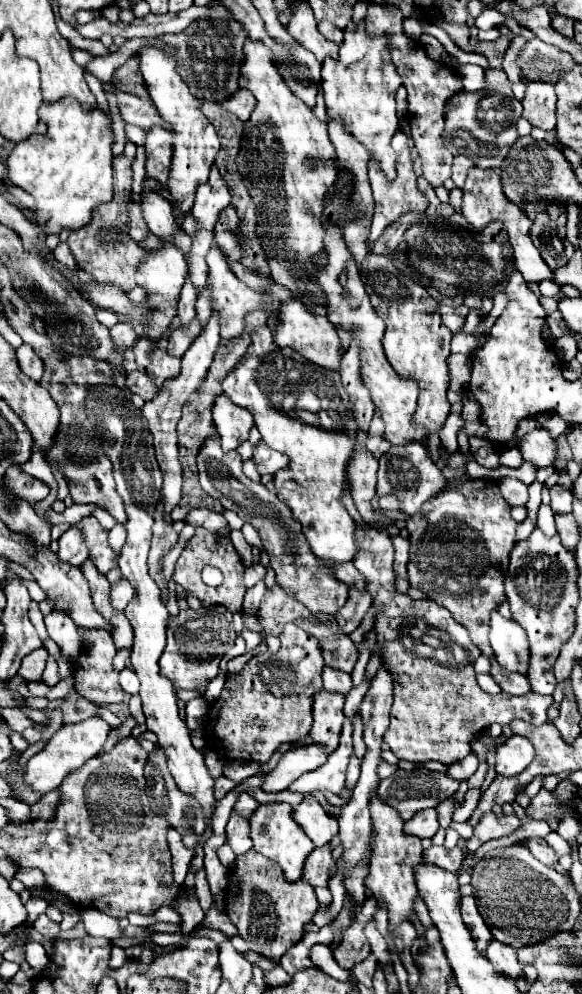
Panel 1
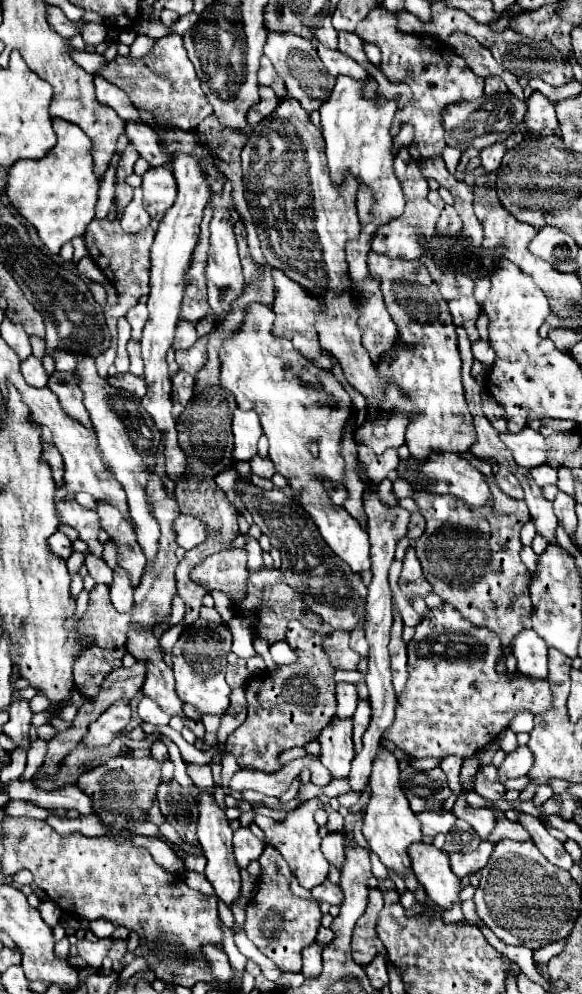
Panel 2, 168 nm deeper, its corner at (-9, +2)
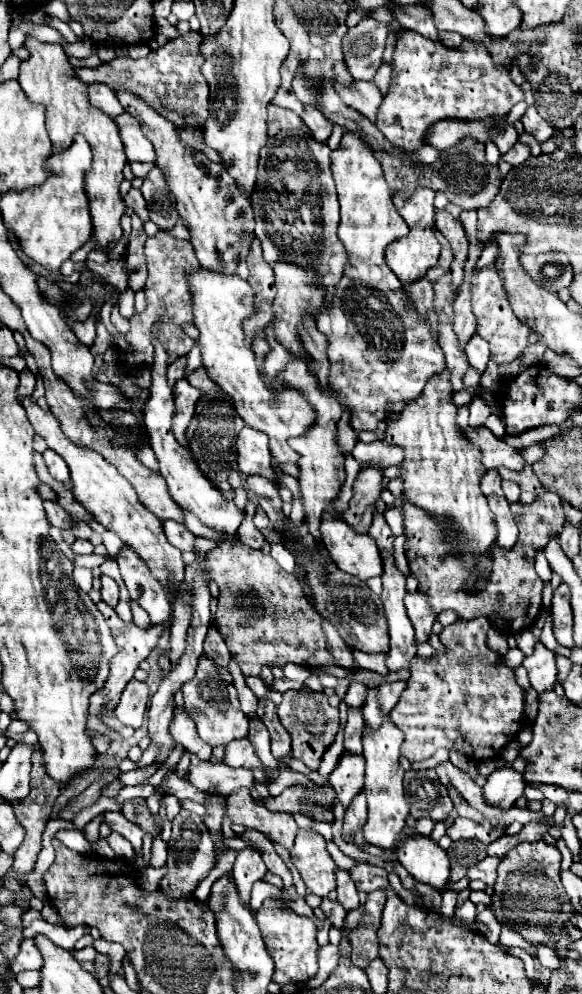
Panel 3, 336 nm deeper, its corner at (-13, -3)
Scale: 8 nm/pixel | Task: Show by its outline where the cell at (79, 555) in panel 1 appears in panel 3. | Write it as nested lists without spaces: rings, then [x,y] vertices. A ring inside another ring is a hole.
[[[101,576],[101,596],[103,596],[103,600],[111,606],[111,608],[115,608],[115,604],[119,602],[119,586],[115,584],[115,580],[111,580],[109,576]]]

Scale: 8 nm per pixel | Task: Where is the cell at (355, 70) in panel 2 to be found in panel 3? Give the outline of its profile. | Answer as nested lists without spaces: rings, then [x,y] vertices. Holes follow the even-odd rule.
[[[355,82],[353,86],[343,86],[343,84],[335,84],[335,90],[339,92],[341,100],[355,108],[359,114],[367,116],[371,122],[375,122],[377,118],[377,108],[383,100],[379,88],[373,82]]]

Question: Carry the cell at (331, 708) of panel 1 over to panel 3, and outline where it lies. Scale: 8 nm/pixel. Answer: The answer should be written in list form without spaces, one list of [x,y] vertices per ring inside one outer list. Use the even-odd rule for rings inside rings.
[[[343,754],[339,766],[329,776],[329,782],[337,792],[337,798],[345,810],[349,808],[353,798],[363,790],[363,772],[365,772],[363,756]]]

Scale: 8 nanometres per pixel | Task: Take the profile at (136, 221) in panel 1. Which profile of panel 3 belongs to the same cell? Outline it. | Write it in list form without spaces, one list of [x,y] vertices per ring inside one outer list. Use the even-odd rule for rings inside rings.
[[[131,188],[125,196],[123,196],[123,200],[125,200],[125,204],[143,220],[143,222],[147,222],[149,220],[149,212],[147,212],[147,206],[145,206],[145,200],[143,200],[143,194],[141,194],[141,190],[137,190],[137,188]]]

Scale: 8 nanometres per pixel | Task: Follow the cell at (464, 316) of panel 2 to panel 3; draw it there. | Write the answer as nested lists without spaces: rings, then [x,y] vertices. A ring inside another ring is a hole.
[[[475,334],[475,336],[469,340],[465,354],[467,354],[467,358],[469,358],[469,364],[471,364],[479,374],[483,374],[485,368],[487,368],[487,362],[489,362],[489,345],[487,342]]]

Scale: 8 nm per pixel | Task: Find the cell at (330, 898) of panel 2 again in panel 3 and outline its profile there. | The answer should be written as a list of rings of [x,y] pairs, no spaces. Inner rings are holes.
[[[323,898],[321,902],[321,910],[323,914],[327,916],[327,920],[335,926],[335,928],[343,928],[343,922],[345,922],[345,916],[347,912],[343,910],[343,906],[337,902],[337,900],[329,900],[329,898]]]

